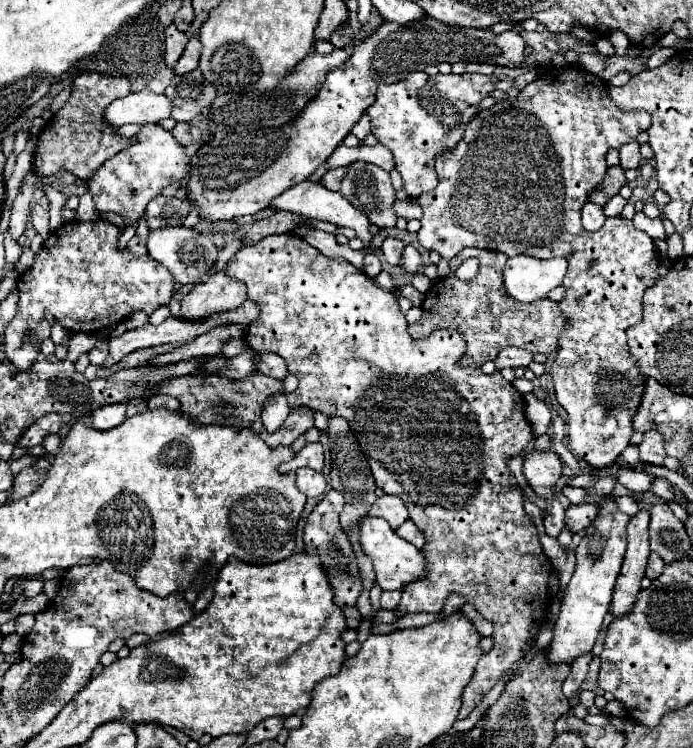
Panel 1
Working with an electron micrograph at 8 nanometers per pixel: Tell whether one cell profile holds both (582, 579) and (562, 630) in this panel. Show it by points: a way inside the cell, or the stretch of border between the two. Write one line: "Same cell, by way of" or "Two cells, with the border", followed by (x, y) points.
Same cell, by way of (561, 629)

